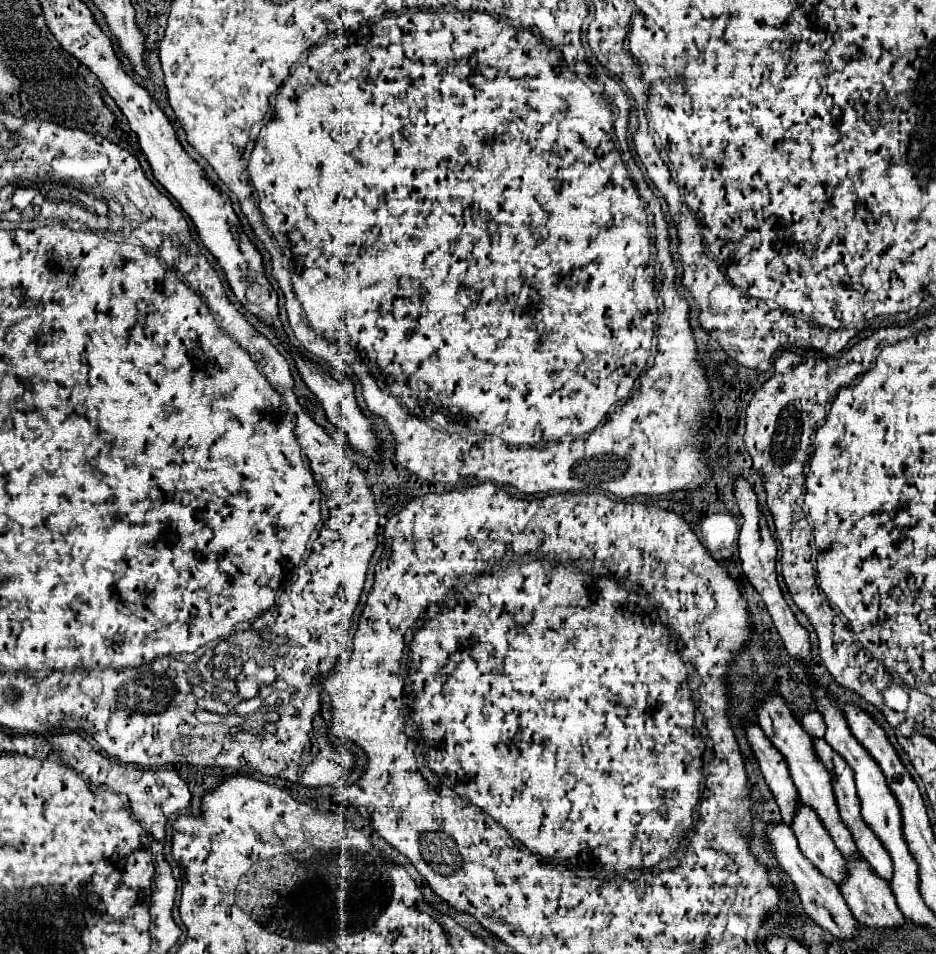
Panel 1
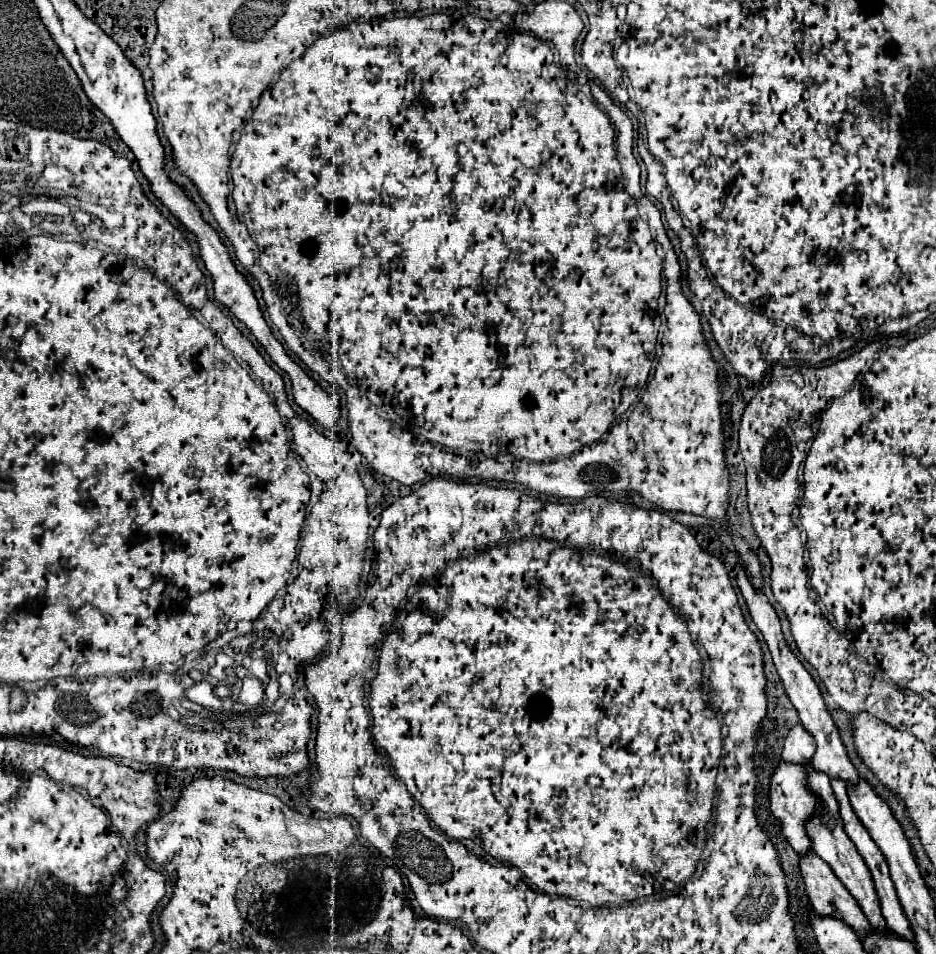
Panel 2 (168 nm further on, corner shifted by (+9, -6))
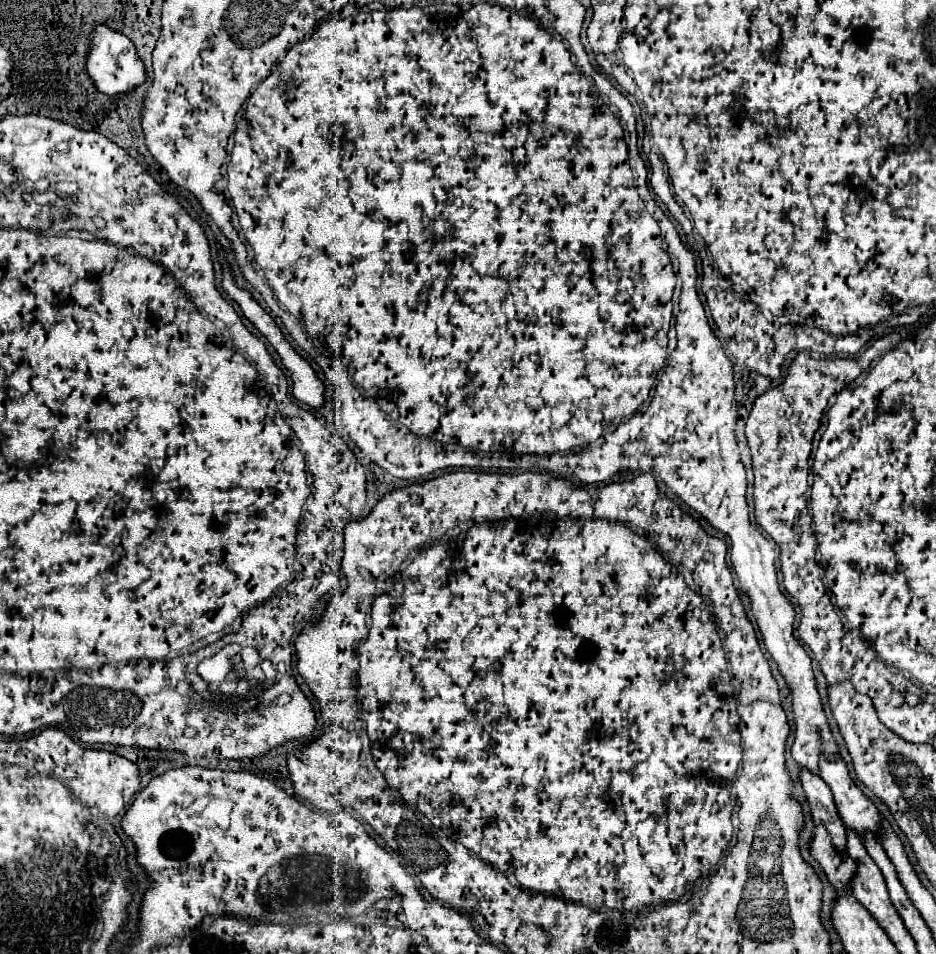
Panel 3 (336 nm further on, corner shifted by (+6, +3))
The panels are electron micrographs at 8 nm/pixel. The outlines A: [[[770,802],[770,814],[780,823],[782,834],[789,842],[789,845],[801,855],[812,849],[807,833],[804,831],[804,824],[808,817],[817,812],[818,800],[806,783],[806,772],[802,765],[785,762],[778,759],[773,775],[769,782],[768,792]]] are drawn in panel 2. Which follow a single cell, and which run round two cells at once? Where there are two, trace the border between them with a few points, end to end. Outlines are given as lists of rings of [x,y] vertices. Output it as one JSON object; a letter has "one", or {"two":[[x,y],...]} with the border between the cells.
{"A":"one"}

